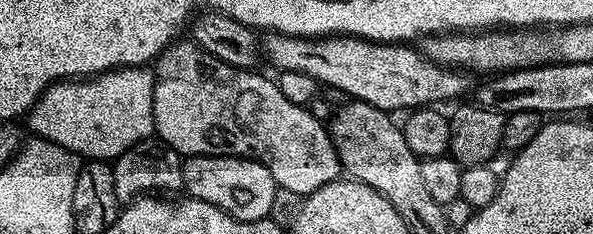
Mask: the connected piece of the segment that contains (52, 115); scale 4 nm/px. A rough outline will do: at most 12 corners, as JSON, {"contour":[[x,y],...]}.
{"contour":[[154,71],[53,83],[36,137],[85,160],[152,139]]}

